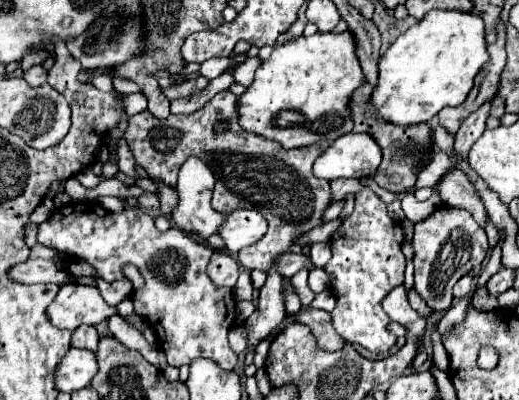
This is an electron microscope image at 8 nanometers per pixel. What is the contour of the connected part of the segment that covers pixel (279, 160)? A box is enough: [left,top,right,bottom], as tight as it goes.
[125,91,331,349]

